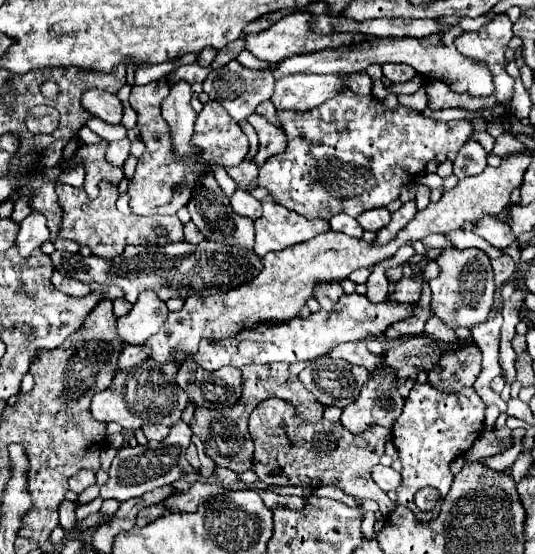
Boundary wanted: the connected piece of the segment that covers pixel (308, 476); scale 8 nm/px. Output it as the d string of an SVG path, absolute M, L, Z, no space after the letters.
M268 398L250 414L250 434L256 446L254 472L264 484L300 488L336 486L356 500L372 498L378 502L384 516L394 512L396 502L376 488L376 482L370 478L372 468L380 462L380 456L384 456L388 428L374 426L366 434L352 436L350 432L344 432L340 422L302 422L288 402Z

